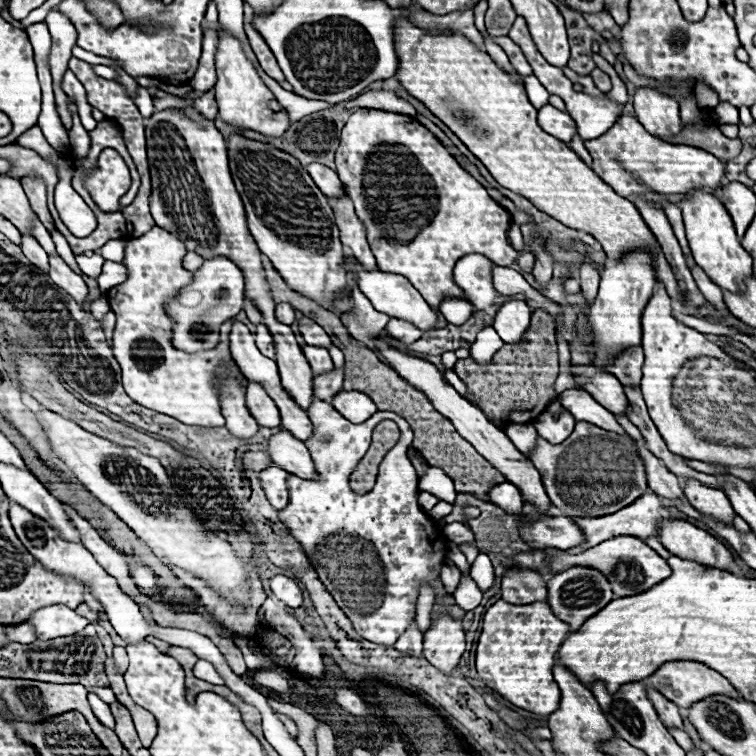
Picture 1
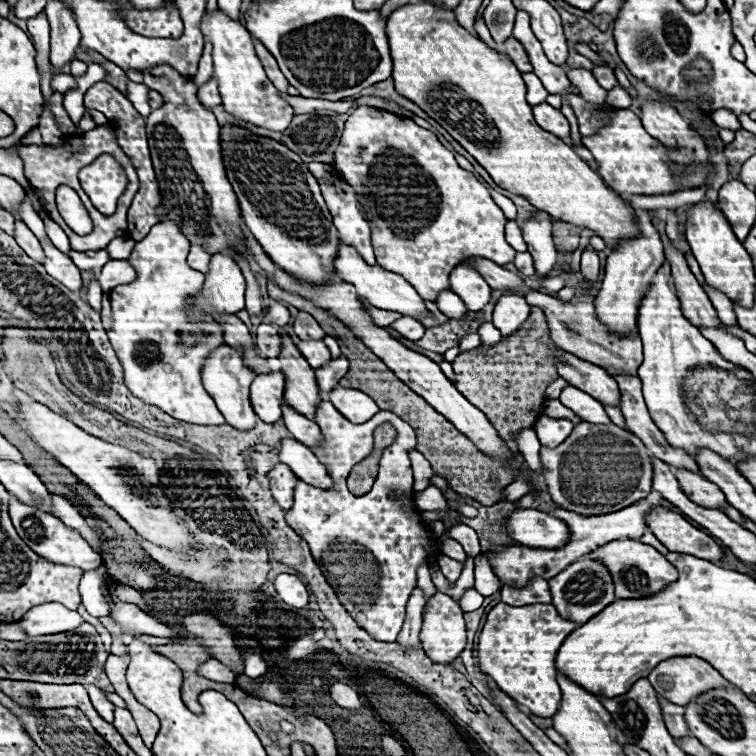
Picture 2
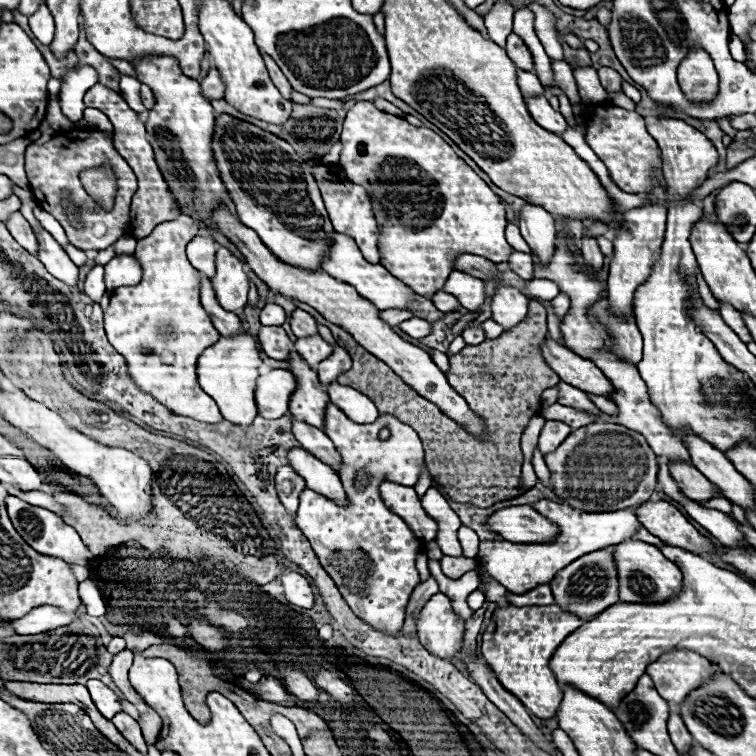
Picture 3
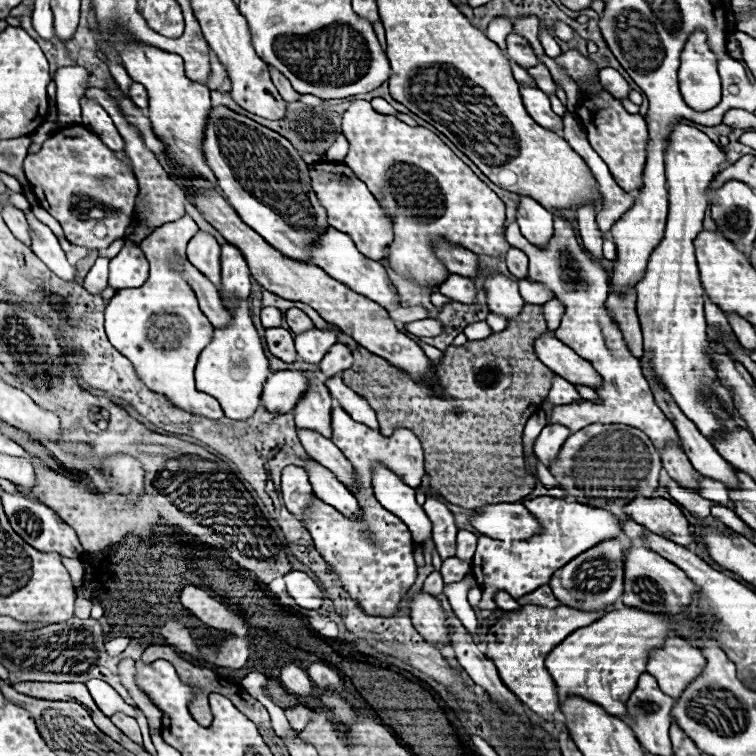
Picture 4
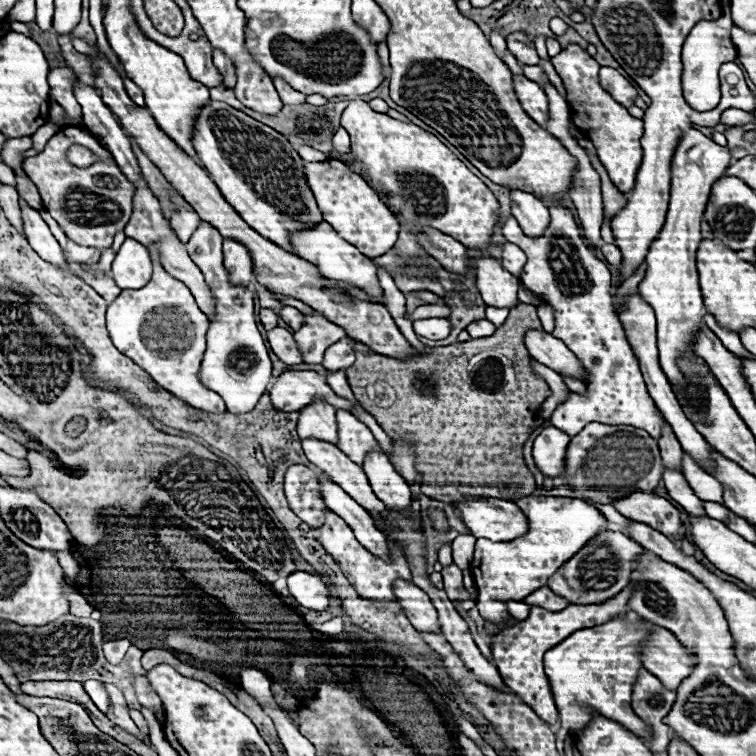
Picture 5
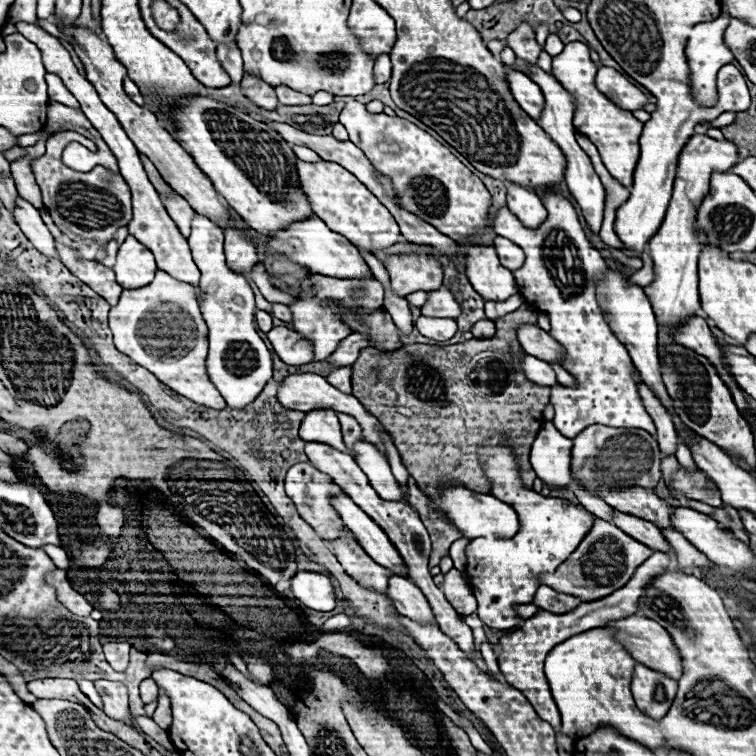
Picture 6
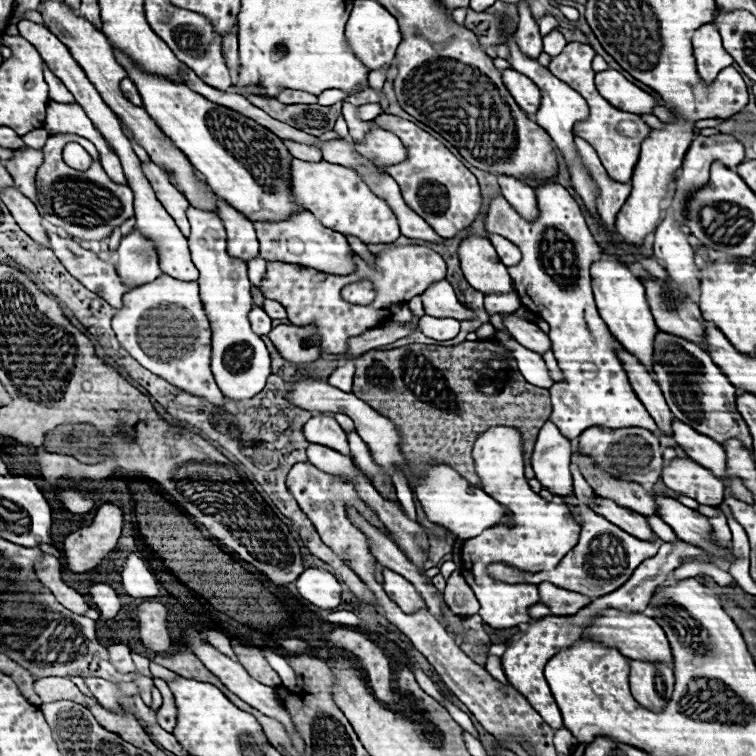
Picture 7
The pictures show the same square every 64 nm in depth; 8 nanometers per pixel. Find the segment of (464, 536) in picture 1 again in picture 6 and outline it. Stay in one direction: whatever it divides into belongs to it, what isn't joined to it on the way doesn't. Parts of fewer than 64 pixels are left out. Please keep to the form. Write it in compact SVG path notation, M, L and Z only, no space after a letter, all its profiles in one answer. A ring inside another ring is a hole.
M458 538L450 546L450 558L454 560L454 568L458 570L464 570L466 566L466 546L468 546L468 538Z

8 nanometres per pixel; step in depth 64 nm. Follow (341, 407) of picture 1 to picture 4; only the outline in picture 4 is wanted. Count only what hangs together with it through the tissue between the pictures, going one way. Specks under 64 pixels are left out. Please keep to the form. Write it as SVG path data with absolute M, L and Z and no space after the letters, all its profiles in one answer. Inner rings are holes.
M340 374L328 378L324 384L326 384L326 388L330 390L332 398L338 400L340 406L342 406L356 422L364 422L366 426L374 426L374 430L378 430L376 412L372 410L372 406L370 406L364 398L360 398L360 394L356 394L354 390L350 390L350 388L342 382Z

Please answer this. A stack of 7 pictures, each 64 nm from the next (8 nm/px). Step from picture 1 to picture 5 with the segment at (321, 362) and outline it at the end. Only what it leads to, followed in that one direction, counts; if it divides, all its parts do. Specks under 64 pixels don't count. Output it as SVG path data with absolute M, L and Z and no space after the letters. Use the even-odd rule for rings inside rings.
M314 312L312 316L306 316L304 326L294 332L294 338L298 342L300 352L304 354L306 364L320 364L324 358L324 352L344 336L346 332L340 326L326 320L318 312Z

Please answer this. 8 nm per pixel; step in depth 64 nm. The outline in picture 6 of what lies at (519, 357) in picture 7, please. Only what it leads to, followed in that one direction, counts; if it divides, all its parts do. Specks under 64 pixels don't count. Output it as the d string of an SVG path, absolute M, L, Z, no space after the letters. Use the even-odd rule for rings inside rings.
M524 354L524 360L522 360L522 370L526 374L528 380L540 384L540 386L556 386L558 380L556 380L556 374L552 370L550 364L534 358L534 356L528 356Z

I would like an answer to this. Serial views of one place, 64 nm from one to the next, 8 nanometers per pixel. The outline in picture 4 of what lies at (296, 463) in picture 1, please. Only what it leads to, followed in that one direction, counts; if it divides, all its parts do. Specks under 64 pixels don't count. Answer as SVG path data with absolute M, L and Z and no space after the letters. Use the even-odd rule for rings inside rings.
M306 460L306 464L302 468L308 472L308 480L318 498L328 502L342 514L348 514L348 516L360 514L360 506L358 506L356 498L346 490L346 486L328 468L320 466L314 460Z

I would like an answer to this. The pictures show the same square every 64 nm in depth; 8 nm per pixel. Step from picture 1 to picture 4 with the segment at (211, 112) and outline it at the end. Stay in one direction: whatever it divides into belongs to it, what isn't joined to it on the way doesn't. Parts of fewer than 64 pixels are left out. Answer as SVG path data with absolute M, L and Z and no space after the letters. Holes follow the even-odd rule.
M214 54L210 56L210 68L212 68L212 70L210 70L210 78L208 78L206 86L208 86L210 90L222 92L222 94L230 92L230 78L228 78L224 66L218 62L218 58L216 58Z

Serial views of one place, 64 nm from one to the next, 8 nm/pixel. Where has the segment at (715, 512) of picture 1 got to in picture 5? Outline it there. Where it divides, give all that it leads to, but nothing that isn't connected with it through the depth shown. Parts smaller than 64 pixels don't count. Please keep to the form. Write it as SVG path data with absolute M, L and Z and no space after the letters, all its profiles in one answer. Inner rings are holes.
M670 426L664 428L662 432L662 438L658 440L658 446L660 446L660 452L662 452L662 462L666 468L672 468L672 470L678 470L682 472L682 448L674 436L674 432L670 430Z

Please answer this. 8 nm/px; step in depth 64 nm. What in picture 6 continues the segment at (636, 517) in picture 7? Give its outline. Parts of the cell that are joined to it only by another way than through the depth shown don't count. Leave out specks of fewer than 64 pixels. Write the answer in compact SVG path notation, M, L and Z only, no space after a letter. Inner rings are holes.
M616 512L616 518L614 518L614 524L624 530L630 538L636 538L638 542L644 542L644 546L652 546L652 550L660 552L670 552L670 544L664 540L662 532L652 524L652 522L646 522L642 518L634 518L630 514L622 514L622 512Z

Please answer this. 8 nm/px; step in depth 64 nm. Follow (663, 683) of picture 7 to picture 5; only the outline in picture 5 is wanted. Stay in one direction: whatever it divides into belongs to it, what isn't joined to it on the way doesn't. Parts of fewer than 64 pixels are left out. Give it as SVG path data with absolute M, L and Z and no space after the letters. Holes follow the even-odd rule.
M644 670L644 674L638 676L632 692L632 710L648 724L650 732L654 734L650 740L644 740L654 754L668 750L670 728L662 720L670 712L674 700L676 692L664 690L662 682L654 674Z

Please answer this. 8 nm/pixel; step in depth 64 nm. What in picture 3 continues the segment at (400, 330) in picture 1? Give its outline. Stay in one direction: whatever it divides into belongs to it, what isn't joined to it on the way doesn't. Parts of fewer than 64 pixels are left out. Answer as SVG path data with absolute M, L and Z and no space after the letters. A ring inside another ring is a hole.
M410 318L410 320L404 320L400 322L400 330L412 338L424 338L430 334L432 330L432 324L428 324L426 320L420 320L420 318Z

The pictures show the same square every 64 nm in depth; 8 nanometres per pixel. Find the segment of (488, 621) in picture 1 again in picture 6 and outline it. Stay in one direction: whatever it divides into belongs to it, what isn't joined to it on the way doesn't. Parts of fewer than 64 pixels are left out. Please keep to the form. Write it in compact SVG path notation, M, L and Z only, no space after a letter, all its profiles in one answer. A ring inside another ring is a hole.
M654 552L644 564L638 566L638 570L630 578L630 582L624 588L616 590L616 594L610 594L610 596L594 600L594 602L584 602L566 614L552 614L546 610L536 612L518 630L504 634L498 642L498 646L500 646L498 666L500 666L500 672L504 674L504 680L508 684L516 686L516 690L520 690L526 696L526 700L532 704L536 714L540 714L540 718L544 718L544 722L548 722L550 726L560 726L560 714L558 714L558 708L556 708L552 696L550 696L548 682L546 682L544 672L542 672L542 664L544 664L546 654L556 644L568 640L574 634L586 632L592 626L604 626L604 622L610 622L612 618L628 618L628 614L638 612L638 600L640 600L646 584L650 584L656 574L664 572L670 566L672 566L672 558L668 554Z

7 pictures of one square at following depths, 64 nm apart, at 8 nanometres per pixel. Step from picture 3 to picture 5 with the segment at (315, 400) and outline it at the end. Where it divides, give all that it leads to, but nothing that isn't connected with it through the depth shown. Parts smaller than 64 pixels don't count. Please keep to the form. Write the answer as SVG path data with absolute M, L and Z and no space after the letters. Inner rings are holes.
M316 400L304 410L300 410L298 418L298 436L300 438L322 438L326 442L336 444L338 434L336 434L336 408L324 400Z

